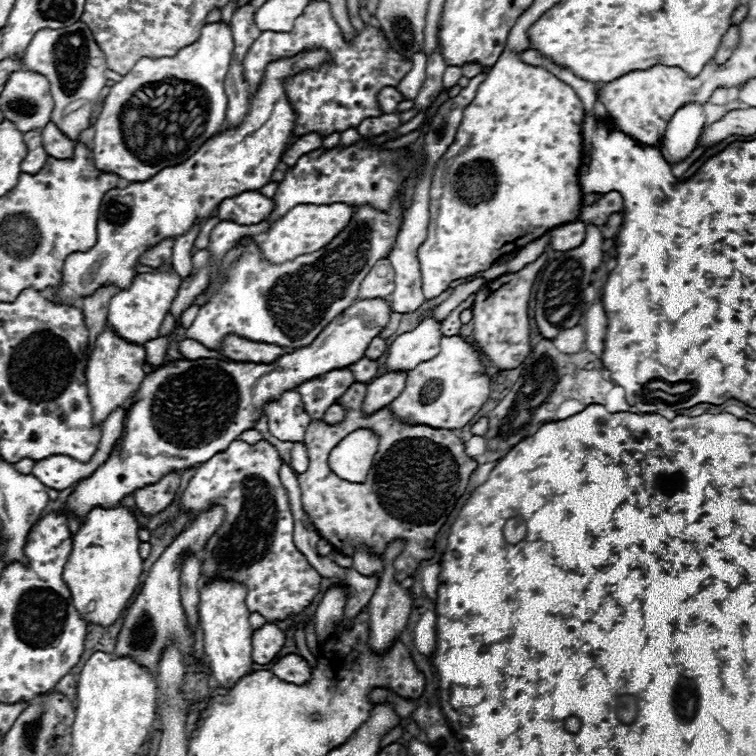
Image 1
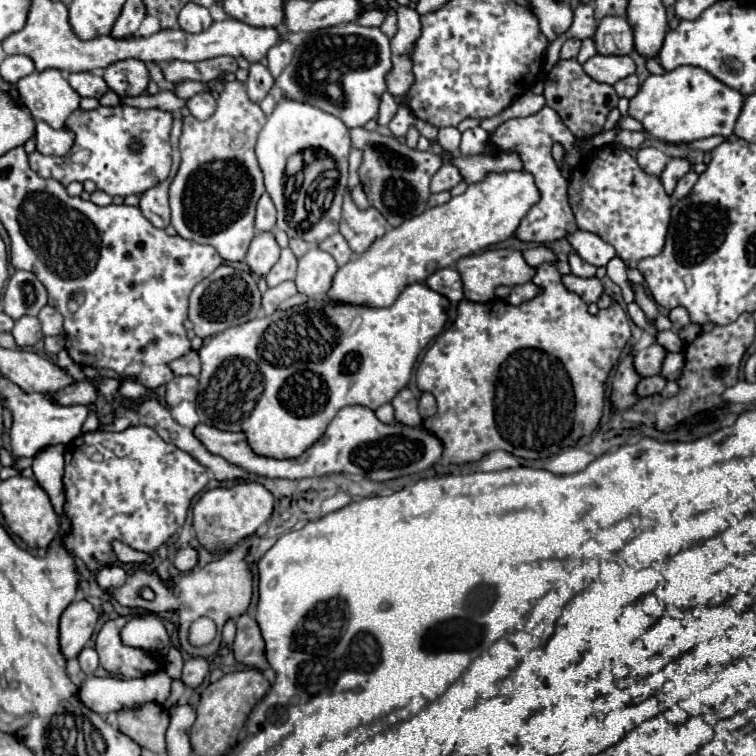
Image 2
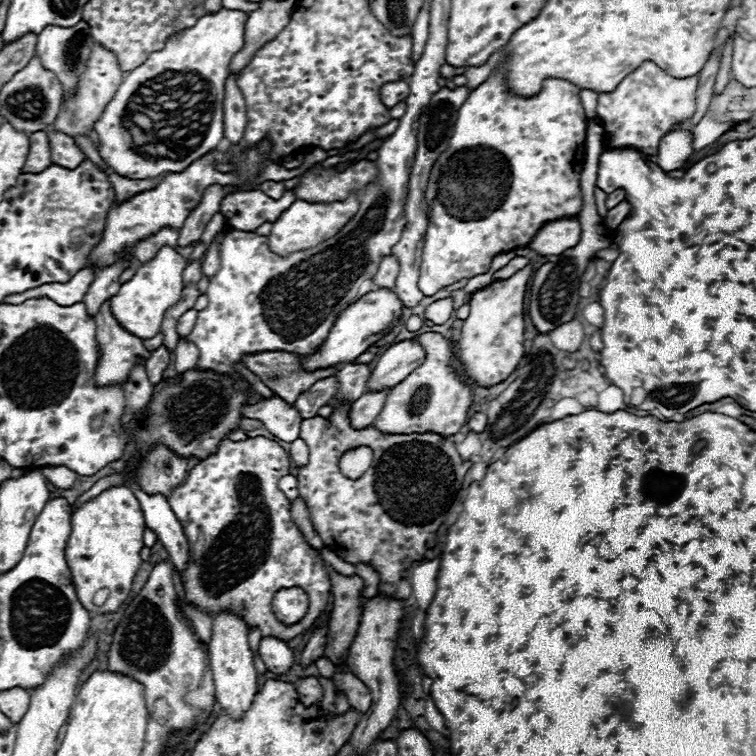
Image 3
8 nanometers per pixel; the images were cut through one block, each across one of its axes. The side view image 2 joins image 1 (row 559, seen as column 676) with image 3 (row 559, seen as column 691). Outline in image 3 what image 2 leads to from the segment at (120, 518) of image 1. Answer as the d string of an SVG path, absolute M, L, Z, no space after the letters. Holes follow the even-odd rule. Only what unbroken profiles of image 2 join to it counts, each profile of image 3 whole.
M126 486L104 490L98 498L86 502L72 514L72 532L66 548L66 562L76 596L88 612L112 614L128 598L136 572L142 564L140 550L144 546L144 528L146 524L142 508L132 490ZM102 588L108 590L108 598L102 606L96 606L92 598Z

